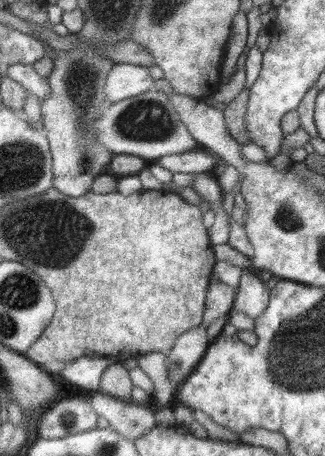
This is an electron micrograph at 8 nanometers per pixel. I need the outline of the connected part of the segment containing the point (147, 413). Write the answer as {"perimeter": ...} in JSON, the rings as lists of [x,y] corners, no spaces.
{"perimeter":[[[104,392],[88,397],[92,409],[108,420],[109,425],[129,440],[146,435],[155,425],[155,412],[143,404],[122,401]]]}

